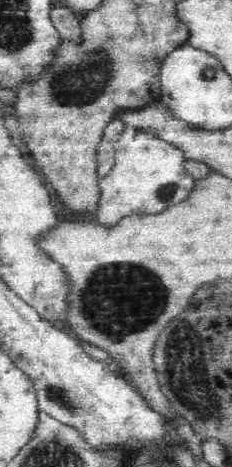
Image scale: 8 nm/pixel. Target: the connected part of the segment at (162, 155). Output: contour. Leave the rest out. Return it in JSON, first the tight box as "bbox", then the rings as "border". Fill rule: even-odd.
{"bbox":[92,126,196,228],"border":[[[124,126],[116,141],[114,166],[99,178],[100,202],[92,219],[106,228],[114,228],[122,218],[132,214],[158,214],[182,202],[196,182],[185,168],[186,160],[174,145]]]}

